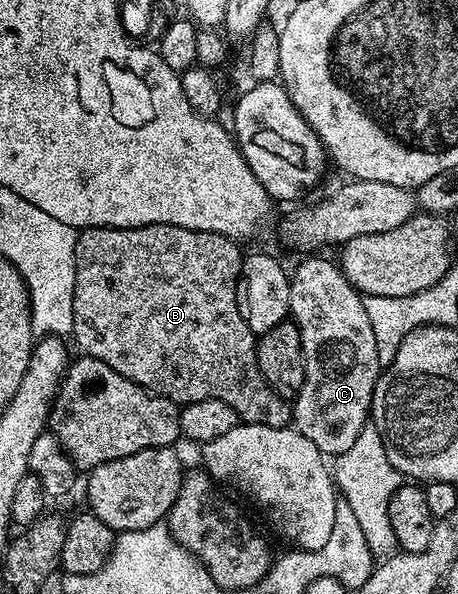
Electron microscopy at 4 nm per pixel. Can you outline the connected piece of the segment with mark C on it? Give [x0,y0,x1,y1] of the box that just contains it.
[290,257,382,457]

